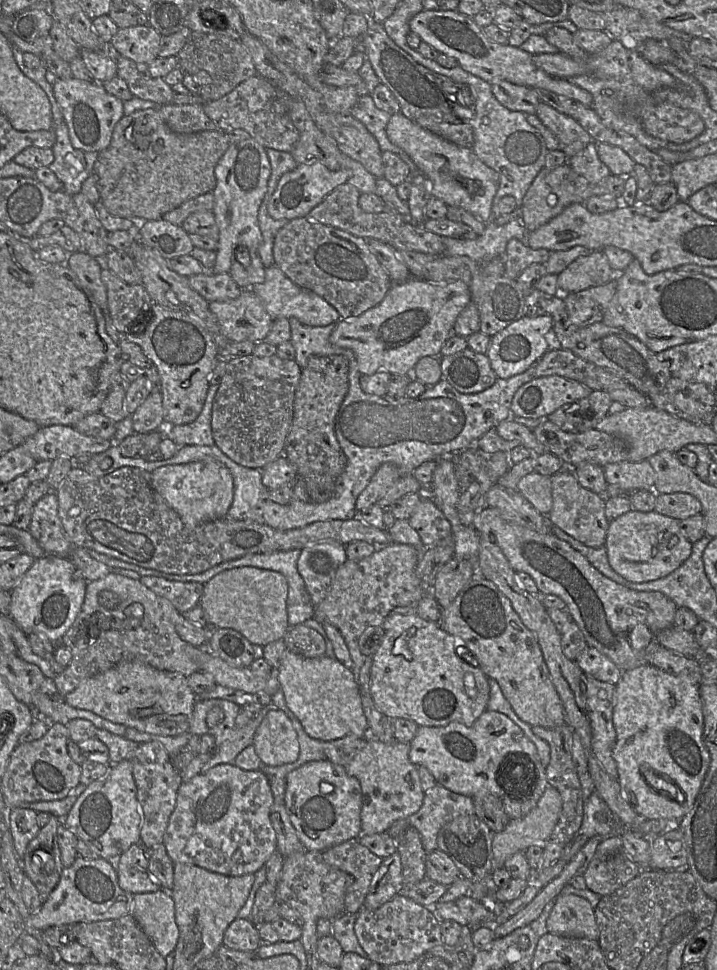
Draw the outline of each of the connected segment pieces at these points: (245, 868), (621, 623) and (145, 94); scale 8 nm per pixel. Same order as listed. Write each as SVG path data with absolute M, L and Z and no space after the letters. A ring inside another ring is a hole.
M221 764L194 776L188 781L184 781L179 787L175 809L172 812L167 829L163 836L162 843L166 847L167 853L174 863L191 864L206 870L221 873L228 876L241 876L245 874L255 874L261 869L268 859L276 852L276 834L270 821L270 811L274 798L267 777L261 770L246 771L239 769L234 764Z
M488 506L475 513L472 520L476 531L493 533L496 543L511 567L515 571L529 574L536 582L539 594L554 594L564 601L565 610L582 631L588 646L607 656L622 671L648 664L646 661L647 647L655 642L657 633L675 626L674 617L677 606L668 597L657 591L636 591L616 583L600 573L586 557L554 534L539 533L511 523L504 519L496 509Z
M114 55L117 77L123 79L134 97L155 102L157 105L172 103L176 92L161 77L153 77L148 64L136 63L120 55Z

